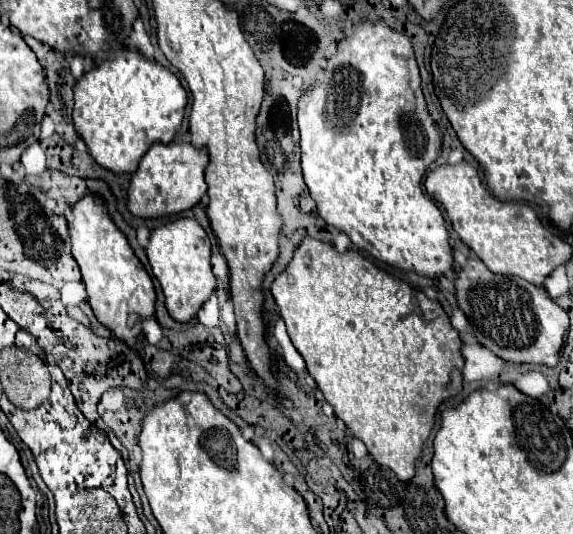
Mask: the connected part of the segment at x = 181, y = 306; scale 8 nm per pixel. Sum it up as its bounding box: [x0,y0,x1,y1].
[147,219,215,321]

